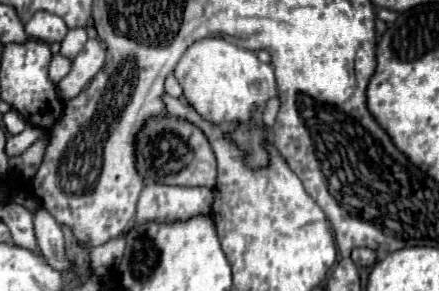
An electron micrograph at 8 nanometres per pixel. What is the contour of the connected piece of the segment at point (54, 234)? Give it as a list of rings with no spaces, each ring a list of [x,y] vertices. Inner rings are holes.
[[[44,208],[32,210],[32,216],[34,216],[34,234],[40,252],[54,268],[66,270],[70,266],[70,260],[64,252],[64,236],[60,224]]]

